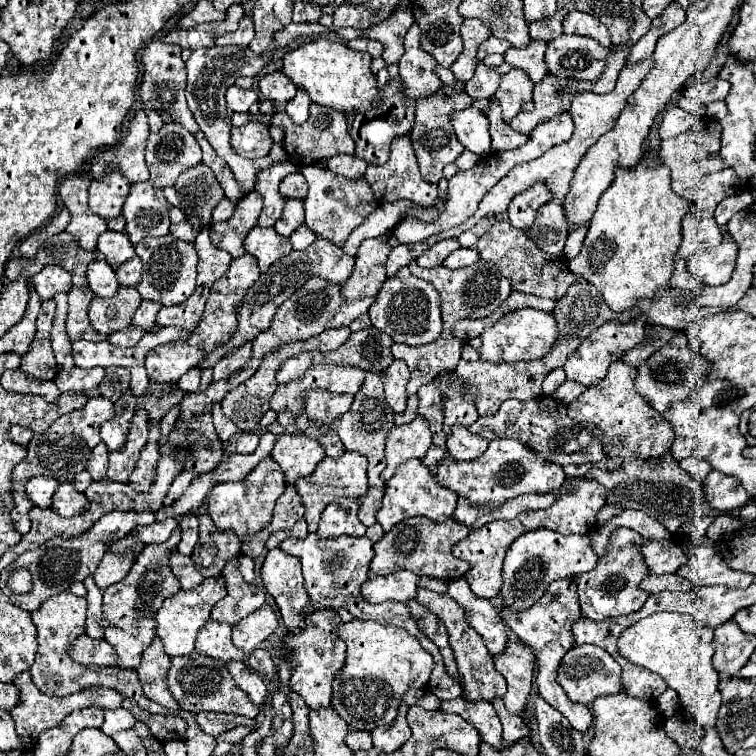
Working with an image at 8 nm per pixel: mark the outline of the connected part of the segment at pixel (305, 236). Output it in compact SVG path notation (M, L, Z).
M305 224L299 226L293 234L291 234L291 244L293 244L293 250L305 250L309 244L313 244L317 240L315 232L311 232Z

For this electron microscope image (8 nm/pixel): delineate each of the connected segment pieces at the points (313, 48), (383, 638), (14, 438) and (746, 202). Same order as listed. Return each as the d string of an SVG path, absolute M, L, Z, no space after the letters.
M319 38L309 44L301 44L295 50L287 52L283 58L283 72L297 86L305 88L313 102L331 106L341 112L367 110L379 102L379 88L375 74L369 68L371 54L355 52L341 42Z
M351 620L337 628L337 636L347 642L347 660L341 672L349 672L349 726L373 730L391 724L401 698L411 688L425 688L433 672L433 658L419 642L397 626L381 626L371 620Z
M11 426L9 438L11 438L11 442L15 442L15 444L19 444L19 446L27 446L27 428Z
M739 192L739 194L727 196L725 200L719 202L719 206L717 206L717 210L715 210L715 220L717 220L721 226L725 226L735 212L751 206L753 202L755 202L755 198L753 198L749 192Z

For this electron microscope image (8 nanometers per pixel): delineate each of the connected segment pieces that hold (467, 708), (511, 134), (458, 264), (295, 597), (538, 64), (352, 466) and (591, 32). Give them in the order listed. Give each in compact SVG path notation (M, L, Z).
M455 698L455 700L443 702L441 710L459 714L463 720L473 724L479 730L483 742L491 744L495 750L505 748L505 742L501 736L499 716L495 714L495 710L489 702L467 702L465 698Z
M489 100L489 108L483 110L483 114L489 118L489 134L491 134L493 150L511 150L527 142L525 134L519 134L509 124L505 124L505 120L501 118L501 108L497 100Z
M459 248L455 252L451 252L447 258L445 258L445 266L447 268L465 268L465 266L471 266L479 260L479 254L477 250L471 250L471 248Z
M281 548L269 550L267 556L265 556L265 562L263 562L263 568L261 568L261 580L267 588L267 592L275 598L275 604L281 612L287 634L291 634L295 630L303 630L307 616L313 612L313 606L311 606L311 598L307 596L307 590L303 586L301 562L295 556L283 552Z
M533 40L527 48L509 48L503 56L505 62L513 68L521 68L533 78L533 82L539 82L547 74L547 62L545 62L545 42Z
M345 452L339 458L323 458L319 462L319 466L315 468L315 472L311 476L299 478L295 482L295 490L303 500L305 506L305 520L309 526L309 532L317 530L317 522L319 516L323 512L323 508L333 502L335 498L341 496L349 496L349 498L361 498L369 492L369 480L367 480L367 460L365 456L361 456L359 452Z
M569 12L563 18L563 32L591 36L597 42L601 42L603 46L611 46L611 34L607 32L607 28L597 18L591 18L585 12Z

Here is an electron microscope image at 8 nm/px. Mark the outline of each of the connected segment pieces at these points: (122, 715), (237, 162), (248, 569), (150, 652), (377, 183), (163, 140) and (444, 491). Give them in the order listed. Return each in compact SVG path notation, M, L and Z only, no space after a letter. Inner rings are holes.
M125 708L103 710L103 716L105 716L105 722L101 726L101 732L107 736L113 736L119 730L129 730L135 724L135 716Z
M291 22L289 26L285 26L283 30L279 30L279 34L275 34L275 40L273 44L269 46L267 54L263 54L263 58L255 58L255 54L251 54L249 48L241 48L241 46L225 46L225 48L219 48L219 46L213 46L213 48L199 48L199 50L193 50L193 54L189 56L189 60L185 62L185 68L187 68L187 104L189 104L189 110L193 112L201 132L205 134L205 138L209 140L209 144L213 146L213 150L229 164L229 168L233 170L235 174L235 180L239 182L243 194L249 194L251 190L255 190L255 180L257 180L257 174L261 170L265 170L267 166L273 166L275 160L271 156L265 156L265 158L259 158L259 160L249 160L249 158L241 158L233 148L231 148L231 116L233 112L227 108L225 104L225 92L229 86L235 84L235 78L239 76L255 76L267 62L269 62L269 56L271 52L277 48L277 46L285 46L289 44L291 40L297 40L301 36L309 36L309 34L319 34L319 32L329 32L329 28L321 26L319 22L317 24L295 24Z
M241 554L241 558L239 558L239 572L241 572L241 576L245 578L245 582L255 584L255 564L253 564L253 560L251 560L249 556L245 556L245 554Z
M155 638L151 646L143 652L143 660L137 668L137 674L147 698L155 700L165 708L179 709L179 704L175 702L167 684L169 666L171 666L171 658L163 652L163 642Z
M399 136L391 142L391 156L387 160L387 164L383 166L369 166L365 172L367 182L371 184L371 190L375 194L375 198L379 202L397 202L397 200L411 200L419 206L433 206L437 202L437 194L439 194L439 186L437 184L429 184L423 180L419 166L417 166L417 158L413 154L413 146L409 136Z
M163 124L155 134L149 134L145 160L151 172L151 186L175 186L179 174L201 162L201 148L191 132L181 124Z
M407 460L407 462L403 462L403 466L399 466L395 476L387 482L383 506L377 512L377 522L383 526L385 532L389 532L395 524L403 522L405 518L411 518L411 516L447 520L447 518L451 518L455 504L457 504L457 496L449 488L441 486L435 478L435 474L427 466L423 466L421 460Z

